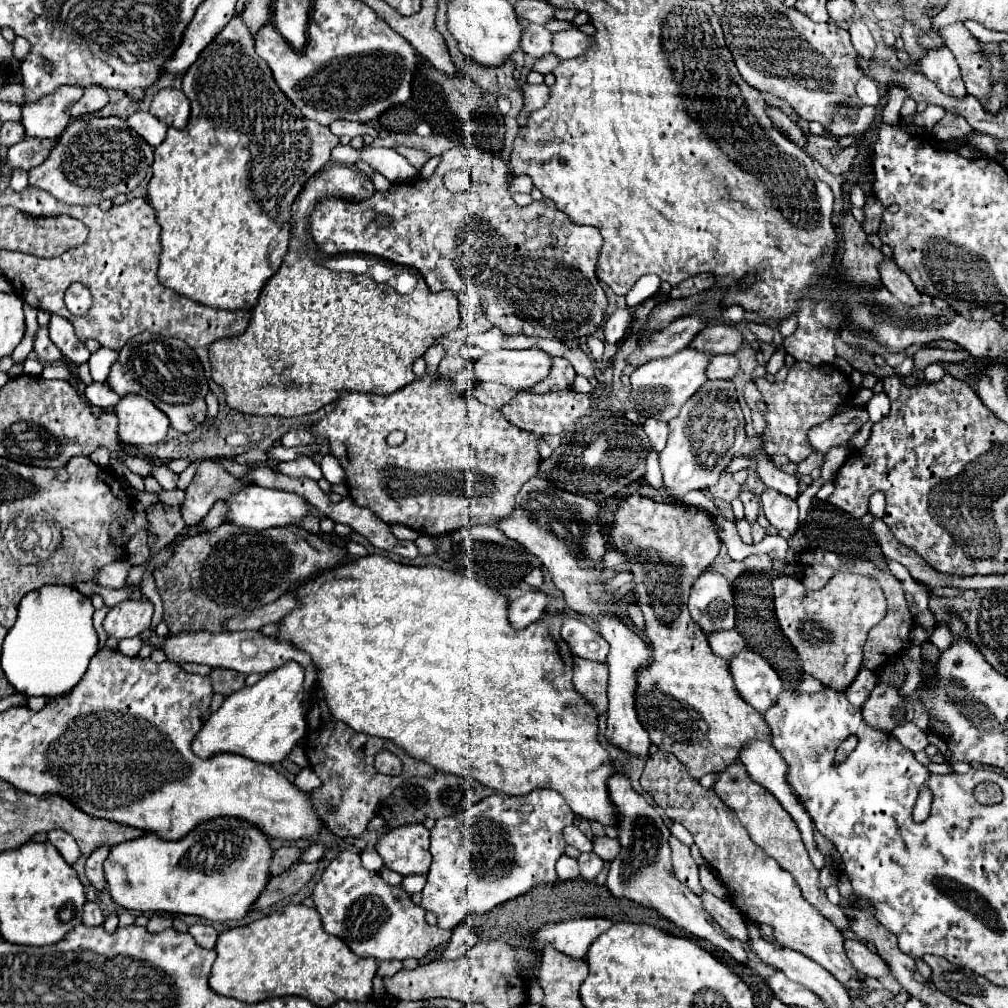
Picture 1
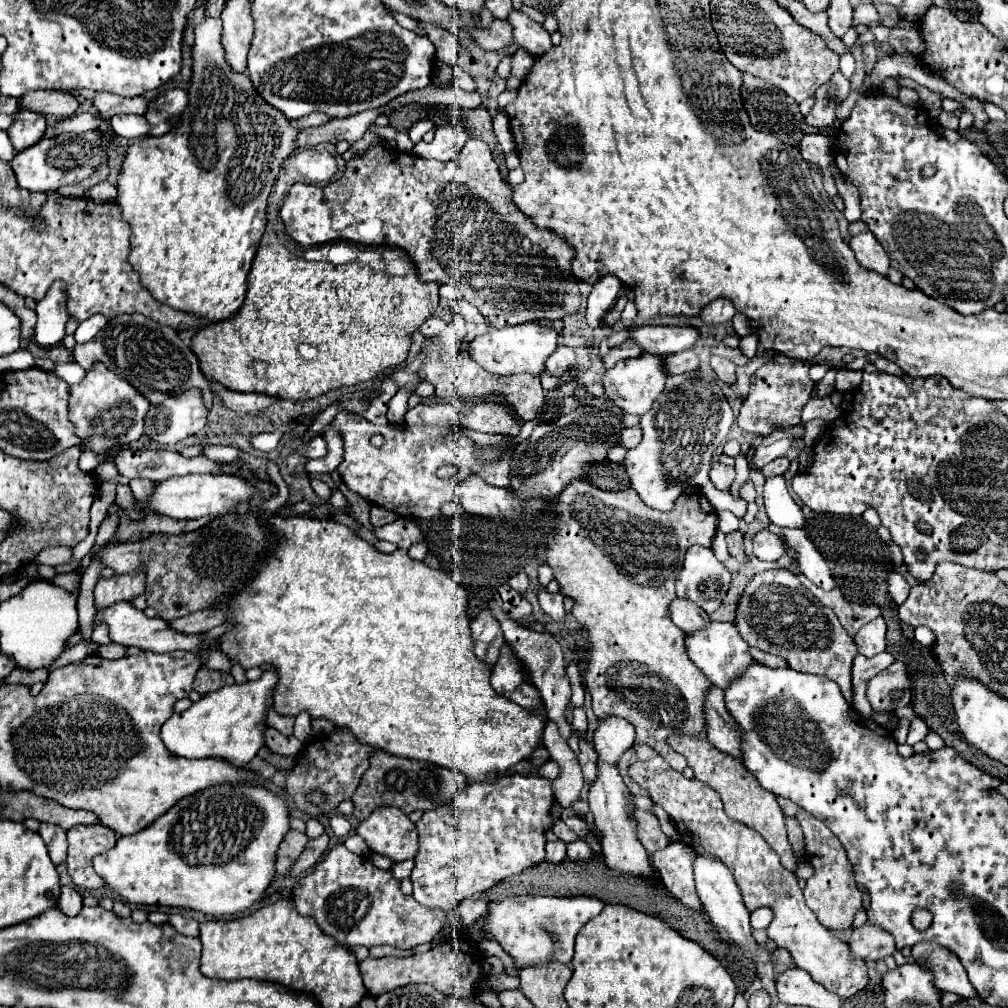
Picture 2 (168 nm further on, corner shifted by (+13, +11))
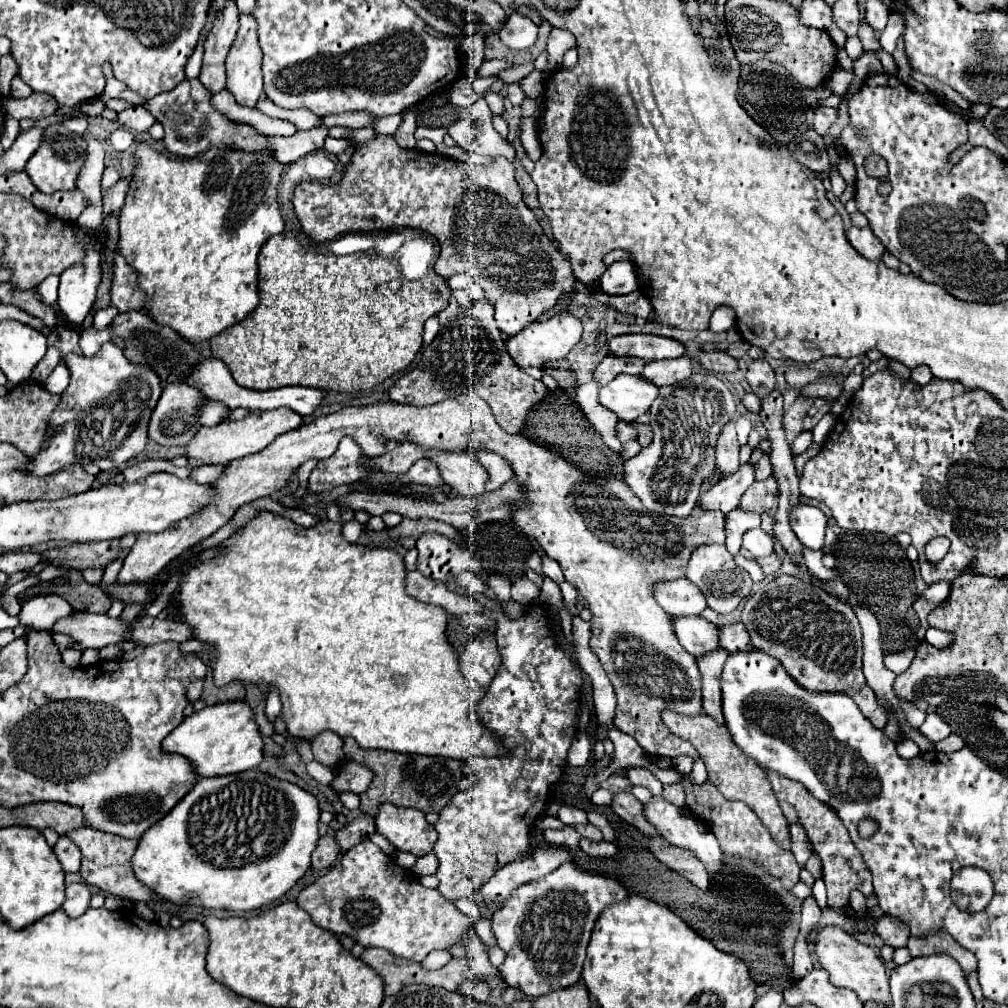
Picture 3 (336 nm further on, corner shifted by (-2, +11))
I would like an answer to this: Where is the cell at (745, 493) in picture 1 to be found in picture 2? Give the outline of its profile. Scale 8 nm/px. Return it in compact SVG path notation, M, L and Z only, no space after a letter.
M716 462L710 468L710 480L718 490L726 490L728 492L732 482L734 482L734 476L736 476L736 470L732 466L722 466L722 464Z

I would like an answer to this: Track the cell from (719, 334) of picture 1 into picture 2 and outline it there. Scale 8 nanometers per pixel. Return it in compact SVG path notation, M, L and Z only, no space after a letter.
M642 326L630 336L644 352L652 354L674 354L690 350L700 338L700 330L694 326Z

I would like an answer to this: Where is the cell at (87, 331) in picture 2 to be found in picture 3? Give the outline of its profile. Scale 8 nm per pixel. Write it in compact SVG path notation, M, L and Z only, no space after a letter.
M107 306L107 308L101 308L101 310L97 310L97 314L95 314L95 328L103 328L103 326L107 326L107 322L111 322L111 318L117 314L117 310L113 308L113 306Z

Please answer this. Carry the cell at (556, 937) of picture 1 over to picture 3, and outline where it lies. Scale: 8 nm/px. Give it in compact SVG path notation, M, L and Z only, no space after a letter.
M565 862L563 866L559 866L559 870L553 870L551 874L531 880L525 886L513 890L509 900L505 900L491 918L491 930L497 940L497 946L505 952L505 962L499 966L501 980L511 988L519 988L529 998L539 998L551 994L553 990L577 984L581 980L585 948L589 944L595 920L599 918L603 908L621 902L623 898L627 898L627 894L627 888L615 878L591 874L589 870L579 868L575 862Z

